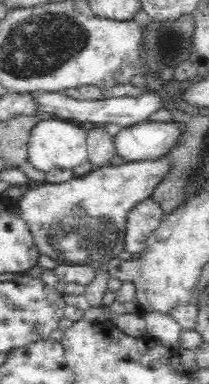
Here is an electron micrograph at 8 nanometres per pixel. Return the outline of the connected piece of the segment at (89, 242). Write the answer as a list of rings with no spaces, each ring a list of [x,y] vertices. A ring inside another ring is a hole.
[[[169,155],[154,160],[126,161],[119,165],[104,165],[92,168],[85,175],[58,184],[41,182],[29,186],[27,192],[17,198],[17,211],[30,229],[35,247],[57,263],[74,263],[92,266],[95,270],[106,270],[106,264],[113,258],[128,260],[131,254],[125,249],[125,224],[127,214],[139,202],[154,192],[158,183],[170,170]]]

